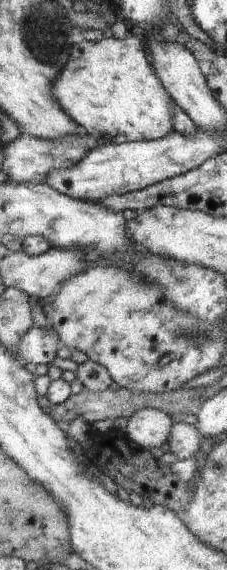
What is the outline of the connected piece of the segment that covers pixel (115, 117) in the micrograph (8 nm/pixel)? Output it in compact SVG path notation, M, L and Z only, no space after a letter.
M131 34L124 40L112 36L100 42L79 39L69 63L53 85L61 108L99 144L156 141L175 131L173 119L178 107L152 68L142 40L140 35Z

